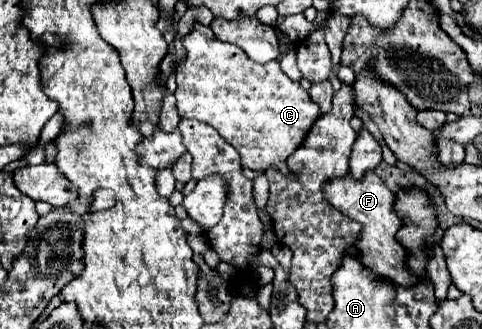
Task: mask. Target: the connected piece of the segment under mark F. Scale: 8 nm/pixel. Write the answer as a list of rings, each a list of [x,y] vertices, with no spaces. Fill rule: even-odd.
[[[368,171],[360,179],[352,179],[352,175],[344,175],[344,179],[332,179],[332,183],[324,187],[324,191],[328,191],[328,201],[336,209],[344,211],[344,215],[348,215],[350,219],[362,225],[360,243],[356,243],[356,247],[364,259],[364,265],[382,279],[388,279],[392,283],[406,285],[406,287],[414,285],[416,277],[404,267],[406,251],[394,237],[396,231],[400,229],[400,219],[392,209],[394,193],[386,187],[386,183],[374,171]]]

